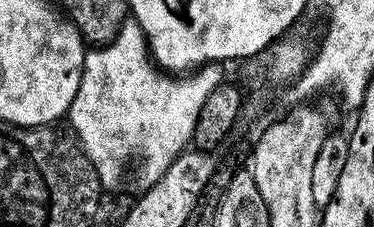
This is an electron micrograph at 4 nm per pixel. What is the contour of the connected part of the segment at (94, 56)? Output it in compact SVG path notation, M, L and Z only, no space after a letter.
M134 20L122 23L118 35L108 45L92 47L84 54L84 70L78 83L72 105L66 114L72 120L71 132L80 143L84 154L94 163L101 186L112 189L120 181L124 168L137 157L140 166L136 169L136 185L140 191L151 188L162 179L166 170L177 156L189 148L194 135L194 123L198 123L198 111L202 111L210 91L225 80L219 64L202 65L187 75L169 75L154 64L148 42L140 30L140 24Z

